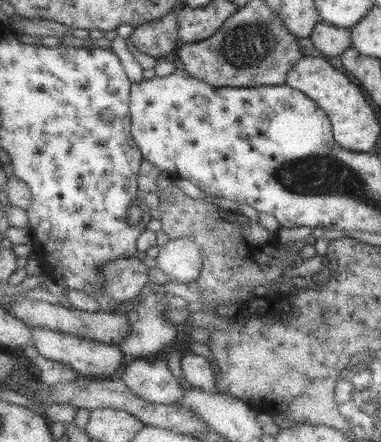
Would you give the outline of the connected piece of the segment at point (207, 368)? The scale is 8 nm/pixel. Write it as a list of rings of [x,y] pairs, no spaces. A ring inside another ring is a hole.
[[[185,354],[181,358],[182,373],[189,384],[213,394],[221,392],[217,389],[216,373],[208,358],[198,354]]]

